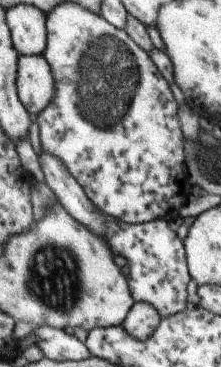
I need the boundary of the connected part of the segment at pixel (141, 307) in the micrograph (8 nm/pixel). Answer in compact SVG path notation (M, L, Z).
M133 302L121 326L131 338L146 339L159 322L158 312L146 302Z

